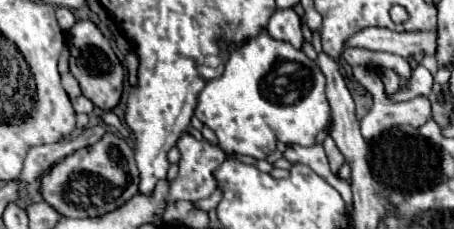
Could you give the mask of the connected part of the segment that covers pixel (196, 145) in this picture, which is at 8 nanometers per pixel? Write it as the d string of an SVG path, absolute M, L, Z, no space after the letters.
M188 131L178 139L180 173L170 187L170 203L186 199L200 201L216 189L214 169L226 159L224 151L208 141L196 141Z

